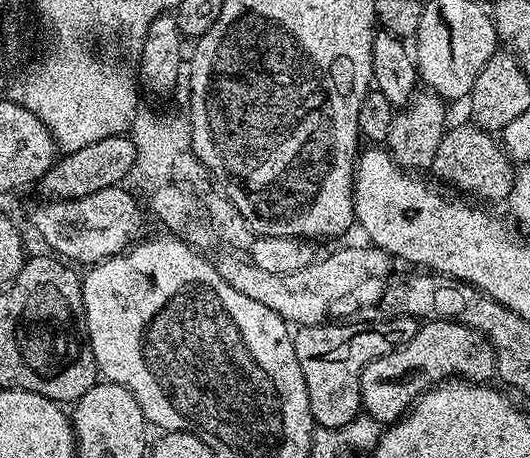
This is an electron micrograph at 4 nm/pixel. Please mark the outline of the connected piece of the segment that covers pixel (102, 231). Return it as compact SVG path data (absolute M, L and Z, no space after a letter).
M113 185L75 201L46 201L38 204L42 205L31 211L30 221L35 231L42 236L43 243L50 248L47 250L82 267L97 265L117 253L125 253L143 236L142 209L126 187Z

